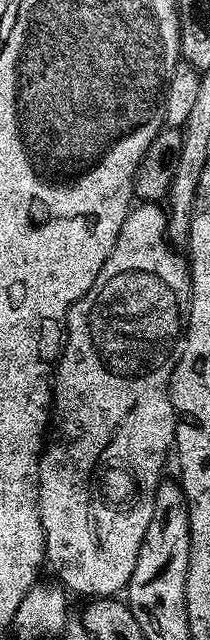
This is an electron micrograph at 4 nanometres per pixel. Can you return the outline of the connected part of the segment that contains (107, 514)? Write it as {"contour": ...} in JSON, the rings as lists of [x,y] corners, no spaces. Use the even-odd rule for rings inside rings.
{"contour":[[[139,202],[132,205],[131,211],[127,214],[125,224],[121,224],[121,232],[117,236],[117,244],[113,244],[113,252],[109,252],[109,260],[105,260],[105,264],[101,268],[101,272],[97,272],[97,280],[93,280],[93,288],[89,288],[89,292],[85,296],[81,296],[76,302],[71,305],[71,311],[67,313],[67,325],[65,327],[65,341],[59,356],[59,361],[53,367],[53,409],[49,414],[49,437],[45,442],[45,449],[43,455],[39,458],[39,519],[43,525],[43,535],[45,536],[45,548],[47,549],[47,557],[45,559],[46,565],[51,566],[51,570],[56,579],[72,595],[84,594],[84,599],[90,600],[92,598],[109,598],[118,595],[120,592],[126,591],[127,581],[129,576],[133,574],[133,564],[137,562],[137,552],[141,548],[141,540],[145,536],[145,528],[149,528],[149,520],[153,516],[153,508],[155,507],[155,489],[158,488],[161,475],[159,473],[163,470],[163,465],[167,462],[167,453],[172,453],[175,445],[175,423],[177,415],[175,413],[175,405],[171,402],[171,374],[175,370],[175,363],[177,361],[177,343],[180,341],[181,335],[185,330],[185,315],[191,304],[191,272],[189,269],[189,262],[186,257],[183,258],[182,253],[176,252],[167,236],[167,211],[162,205],[153,202]]]}

